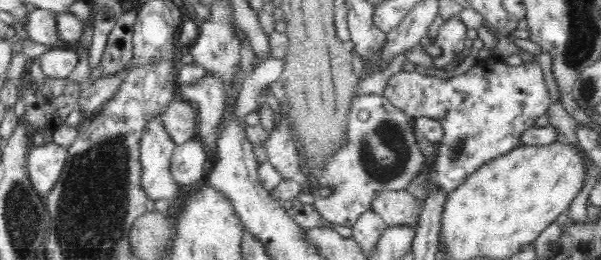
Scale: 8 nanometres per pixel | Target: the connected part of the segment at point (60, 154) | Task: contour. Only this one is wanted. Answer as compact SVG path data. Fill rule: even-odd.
M54 142L42 146L32 146L27 155L27 171L34 192L45 198L62 176L68 148L56 145Z

